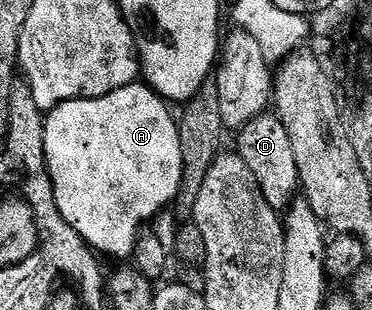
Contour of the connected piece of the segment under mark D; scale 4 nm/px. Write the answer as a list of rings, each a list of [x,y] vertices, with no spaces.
[[[265,111],[261,116],[255,117],[247,126],[243,126],[237,133],[236,155],[251,166],[251,174],[255,174],[255,182],[259,182],[259,190],[263,198],[272,208],[285,210],[289,207],[291,201],[298,195],[301,179],[299,178],[299,166],[295,166],[295,153],[291,146],[291,137],[287,135],[287,126],[272,111]]]

